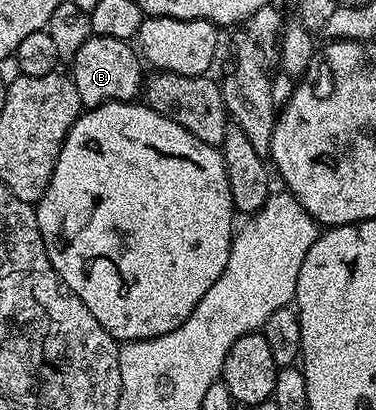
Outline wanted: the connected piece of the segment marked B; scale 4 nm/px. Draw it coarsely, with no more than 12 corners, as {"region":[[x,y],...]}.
{"region":[[88,38],[70,60],[84,108],[139,99],[139,53]]}

